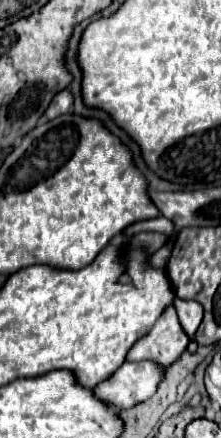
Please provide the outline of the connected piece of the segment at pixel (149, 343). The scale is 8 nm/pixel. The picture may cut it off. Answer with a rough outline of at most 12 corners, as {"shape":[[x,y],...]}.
{"shape":[[169,306],[127,360],[171,366],[189,338]]}

